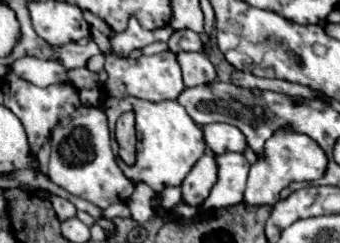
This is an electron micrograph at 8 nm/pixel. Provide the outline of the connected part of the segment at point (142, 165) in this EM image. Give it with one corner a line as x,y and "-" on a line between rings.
105,99
103,111
109,121
109,129
113,133
115,121
121,113
125,111
135,111
135,123
137,131
137,153
135,153
135,165
125,165
121,157
117,155
117,163
125,177
131,183
147,183
155,193
161,193
165,187
177,187
193,163
205,153
205,141
201,127
195,125
195,121
187,115
187,111
177,103
177,101
161,101
161,103
151,103
143,99

